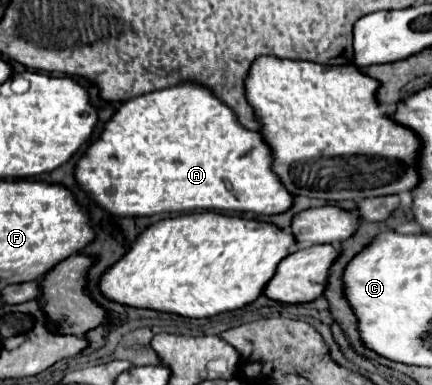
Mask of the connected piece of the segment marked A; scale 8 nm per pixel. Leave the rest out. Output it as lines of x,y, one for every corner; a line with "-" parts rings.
183,81
183,83
177,83
175,87
153,91
123,103
115,113
115,117
105,125
103,135
79,159
75,177
79,185
85,191
89,191
91,197
113,215
157,215
157,213
171,213
171,211
251,211
259,215
275,215
275,213
287,211
293,205
293,195
285,189
285,185
281,185
281,179
277,177
277,173
273,173
273,153
267,141
263,139
263,135
241,127
237,115
229,105
217,99
217,95
211,93
209,87
201,87
201,83
193,83
193,81
191,83

